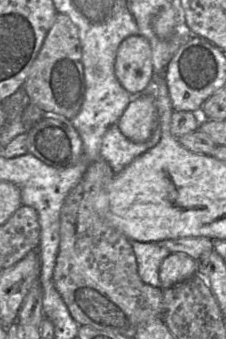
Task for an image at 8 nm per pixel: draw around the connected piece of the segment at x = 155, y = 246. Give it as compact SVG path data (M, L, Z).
M130 240L134 251L138 274L144 283L162 288L159 278L159 268L162 261L171 253L156 242L139 242Z

